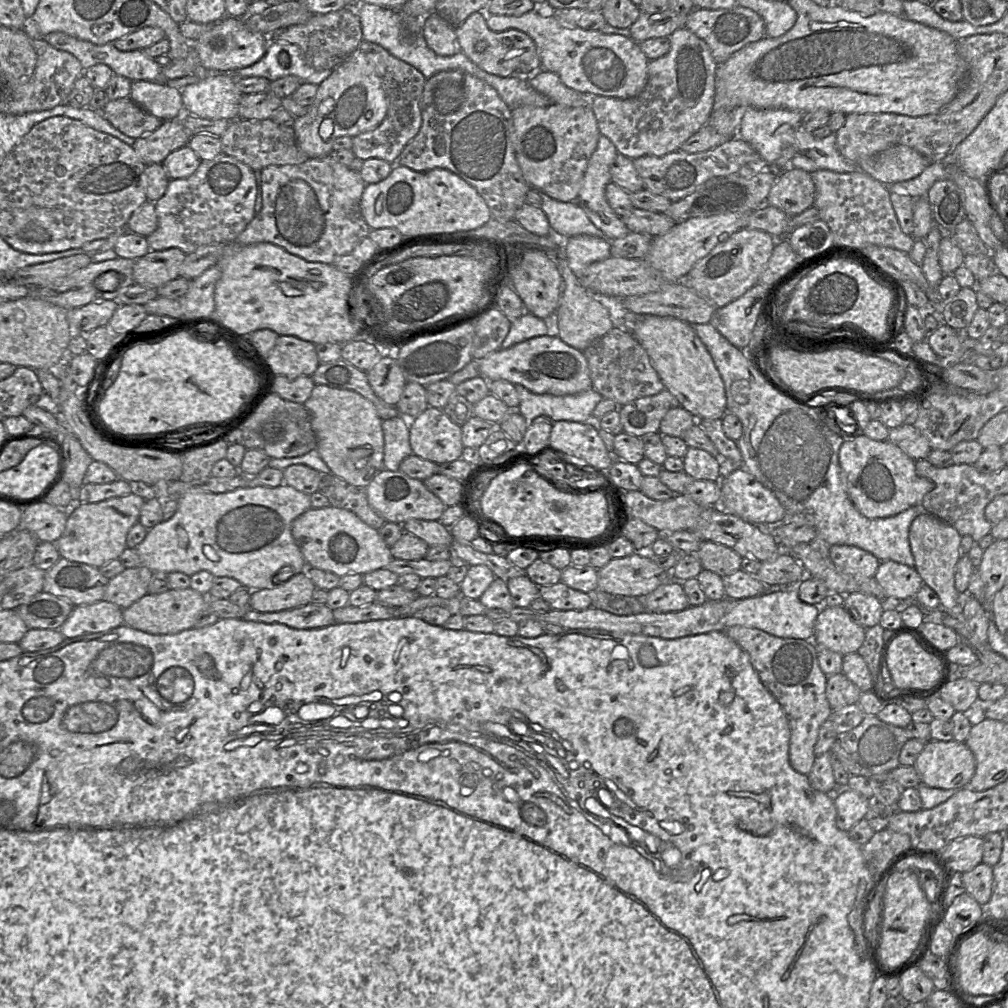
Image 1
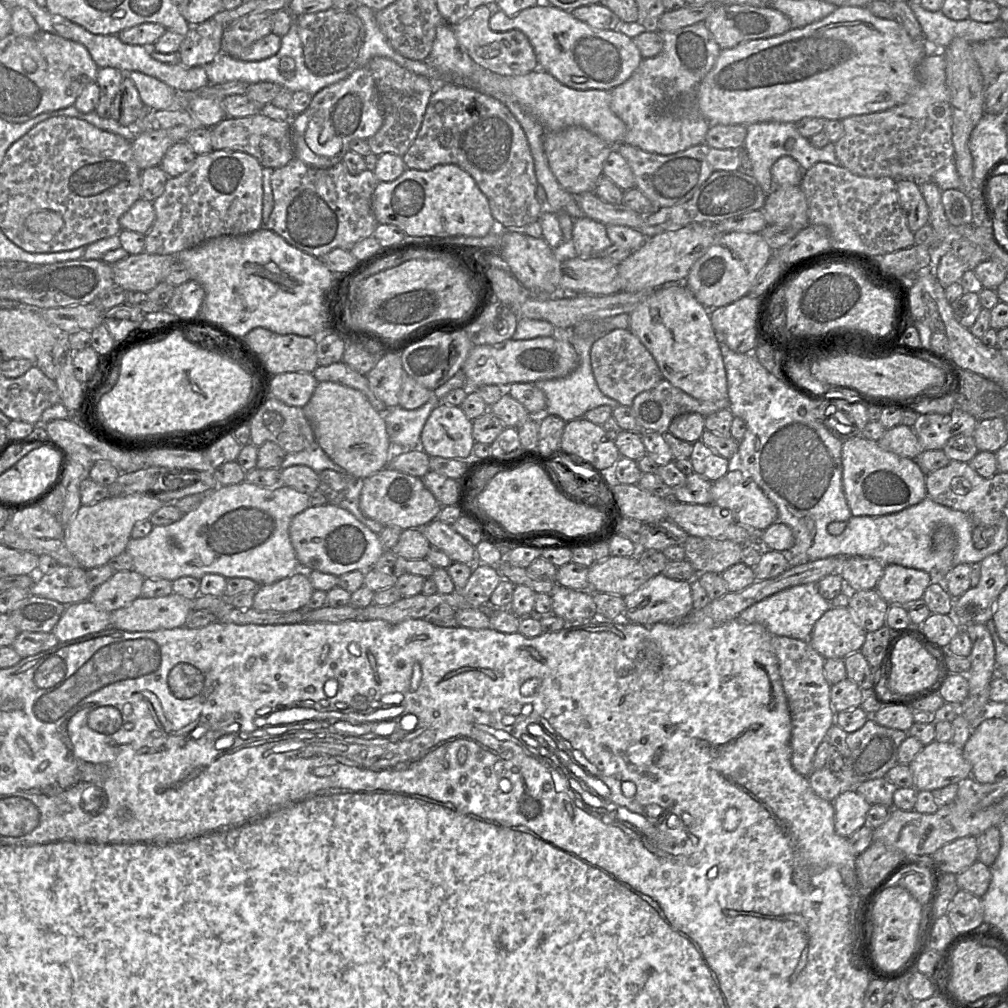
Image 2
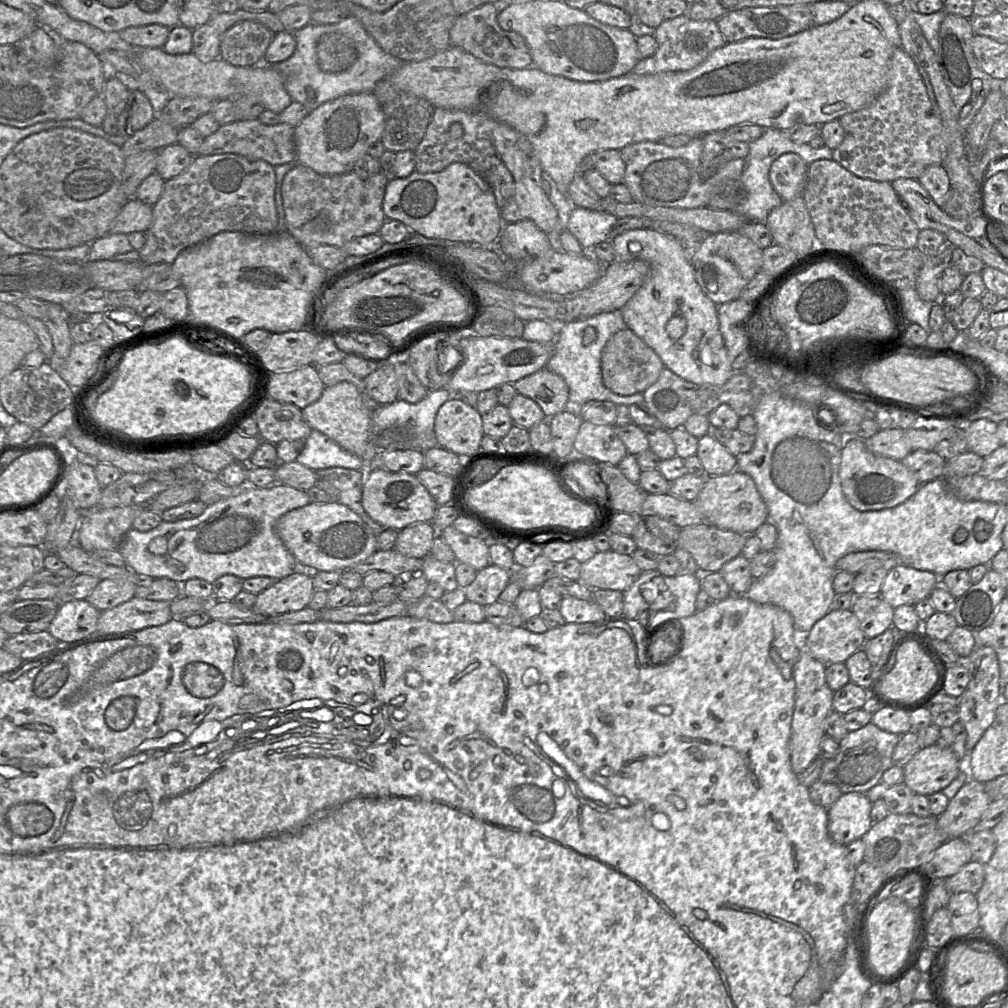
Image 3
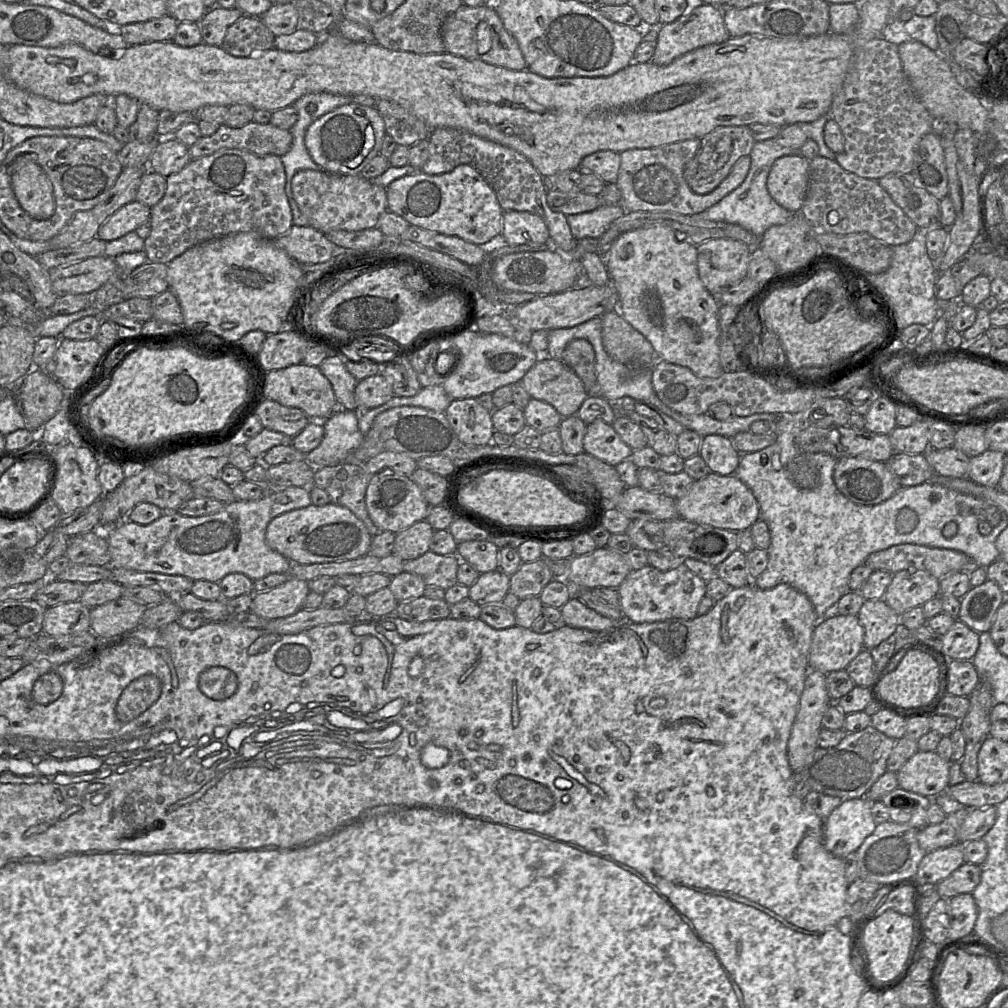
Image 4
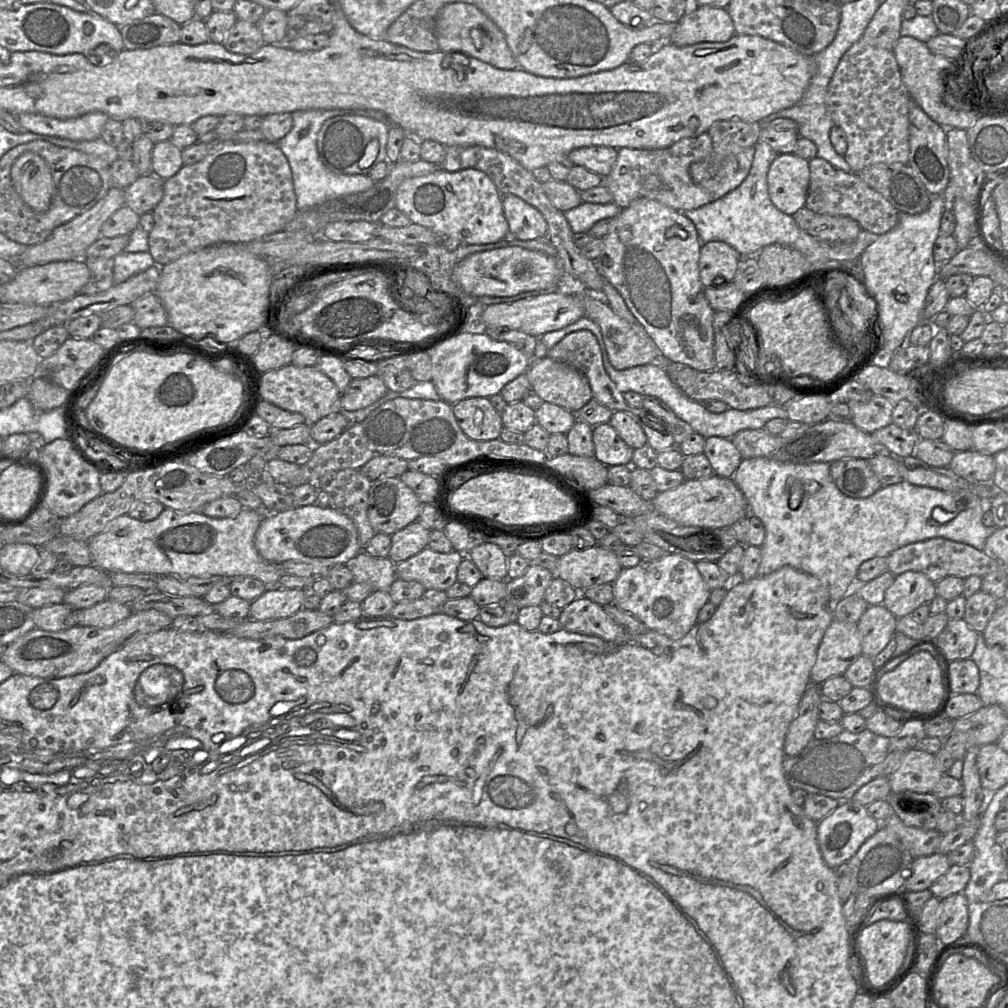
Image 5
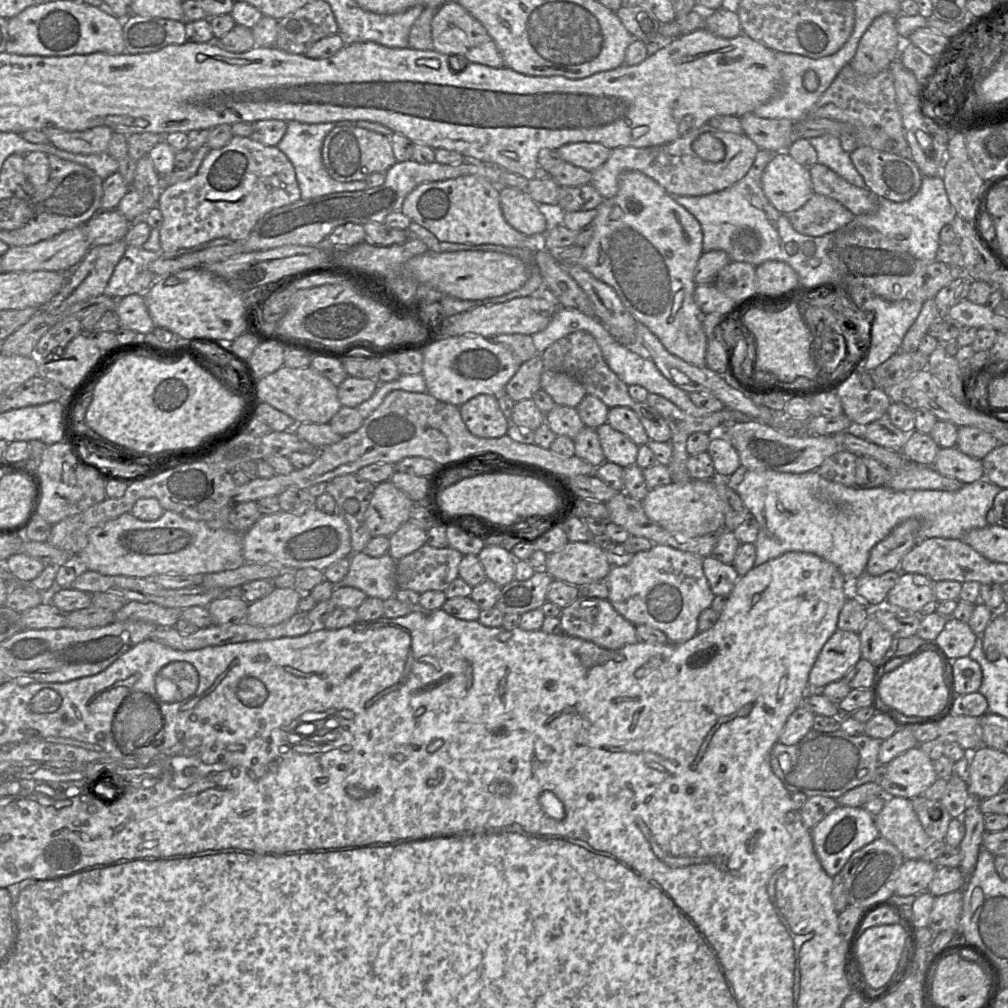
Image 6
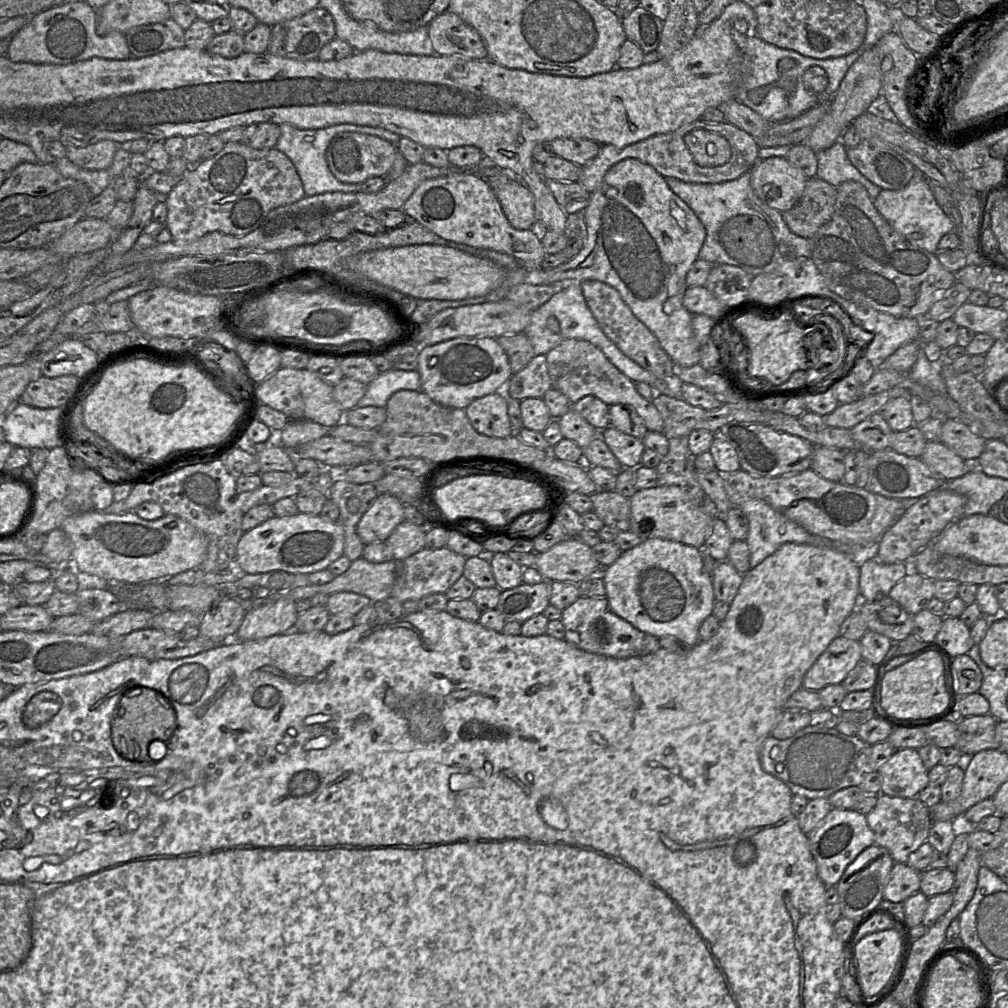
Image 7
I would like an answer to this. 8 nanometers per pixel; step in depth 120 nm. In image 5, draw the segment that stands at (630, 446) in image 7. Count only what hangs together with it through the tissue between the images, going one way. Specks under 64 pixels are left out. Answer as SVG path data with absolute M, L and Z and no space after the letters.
M609 423L593 427L594 457L606 467L632 464L634 449L628 446Z

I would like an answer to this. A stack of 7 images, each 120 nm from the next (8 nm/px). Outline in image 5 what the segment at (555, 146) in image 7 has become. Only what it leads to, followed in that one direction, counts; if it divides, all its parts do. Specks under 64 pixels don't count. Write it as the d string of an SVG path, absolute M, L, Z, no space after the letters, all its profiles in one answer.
M606 146L577 148L567 155L574 165L582 166L602 178L609 175L617 160L617 156L617 149Z

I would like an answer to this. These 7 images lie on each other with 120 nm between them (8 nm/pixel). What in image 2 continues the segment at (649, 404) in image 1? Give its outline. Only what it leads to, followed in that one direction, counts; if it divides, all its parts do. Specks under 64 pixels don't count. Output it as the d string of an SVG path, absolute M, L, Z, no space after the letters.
M662 379L653 388L638 394L631 405L639 432L658 432L664 434L668 432L668 428L672 420L684 413L699 413L706 417L712 413L722 409L729 408L729 398L718 401L698 400L681 389L673 386L666 379Z

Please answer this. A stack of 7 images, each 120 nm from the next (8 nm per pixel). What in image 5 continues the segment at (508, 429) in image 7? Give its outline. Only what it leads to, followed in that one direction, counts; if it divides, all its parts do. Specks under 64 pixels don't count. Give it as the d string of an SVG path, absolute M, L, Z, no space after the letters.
M467 398L451 405L459 427L469 438L488 441L500 437L501 413L492 406L489 398Z

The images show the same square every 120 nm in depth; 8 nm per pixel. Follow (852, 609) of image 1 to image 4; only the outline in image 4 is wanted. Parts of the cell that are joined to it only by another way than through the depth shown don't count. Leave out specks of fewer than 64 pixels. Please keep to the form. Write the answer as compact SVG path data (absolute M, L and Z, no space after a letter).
M883 599L865 600L857 617L864 628L864 648L870 650L895 633L898 615Z

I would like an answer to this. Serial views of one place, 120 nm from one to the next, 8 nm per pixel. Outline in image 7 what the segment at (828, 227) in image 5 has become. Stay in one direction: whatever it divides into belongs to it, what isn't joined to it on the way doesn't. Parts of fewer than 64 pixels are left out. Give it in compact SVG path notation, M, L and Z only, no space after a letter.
M817 176L808 178L801 198L782 217L794 234L810 238L832 218L836 198L836 187Z

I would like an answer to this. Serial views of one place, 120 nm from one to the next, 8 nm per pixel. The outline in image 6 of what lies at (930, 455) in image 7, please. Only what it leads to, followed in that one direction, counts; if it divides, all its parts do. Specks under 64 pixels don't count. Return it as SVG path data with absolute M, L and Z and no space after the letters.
M956 446L940 448L933 467L940 474L955 478L963 484L972 483L984 477L982 461L964 454Z

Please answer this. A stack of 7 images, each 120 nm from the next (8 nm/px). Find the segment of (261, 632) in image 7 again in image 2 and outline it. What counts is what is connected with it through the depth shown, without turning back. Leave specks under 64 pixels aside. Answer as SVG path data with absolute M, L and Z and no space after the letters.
M299 568L285 579L270 585L259 585L254 593L254 602L252 608L258 611L279 611L291 612L298 609L307 609L307 604L312 597L314 587L309 579L310 569Z

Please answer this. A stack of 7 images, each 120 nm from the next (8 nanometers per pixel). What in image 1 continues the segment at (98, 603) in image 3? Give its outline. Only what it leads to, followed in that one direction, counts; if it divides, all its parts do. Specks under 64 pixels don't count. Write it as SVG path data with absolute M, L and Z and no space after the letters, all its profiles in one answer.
M145 566L124 569L109 580L104 600L126 609L148 594L148 586L154 575L155 573Z

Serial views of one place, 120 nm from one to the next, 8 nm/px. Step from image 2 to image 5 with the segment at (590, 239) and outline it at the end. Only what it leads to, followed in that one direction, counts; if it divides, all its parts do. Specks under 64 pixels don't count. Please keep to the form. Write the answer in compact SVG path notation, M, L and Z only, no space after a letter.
M582 202L579 206L564 213L573 233L587 233L598 221L613 219L621 208L611 202L609 204L597 204Z

